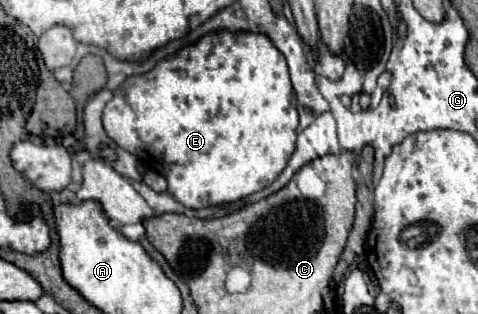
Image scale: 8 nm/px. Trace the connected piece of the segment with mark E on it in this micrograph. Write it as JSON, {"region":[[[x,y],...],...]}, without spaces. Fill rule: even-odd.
{"region":[[[219,30],[217,34],[209,34],[209,36],[201,38],[197,44],[183,48],[177,56],[171,56],[171,58],[159,62],[157,68],[153,68],[151,72],[147,72],[143,76],[127,78],[115,90],[113,100],[105,106],[105,112],[103,112],[103,126],[105,126],[107,136],[113,142],[117,142],[117,146],[135,154],[149,170],[163,174],[169,184],[169,194],[179,204],[193,208],[193,210],[219,206],[223,202],[237,202],[237,200],[247,198],[253,192],[259,192],[265,186],[269,186],[269,182],[273,182],[273,178],[277,178],[277,174],[281,174],[281,170],[285,168],[289,154],[293,154],[293,142],[297,138],[297,124],[299,124],[297,100],[295,100],[293,88],[291,88],[289,70],[287,70],[285,58],[281,58],[281,52],[263,34],[225,34],[225,30]]]}

